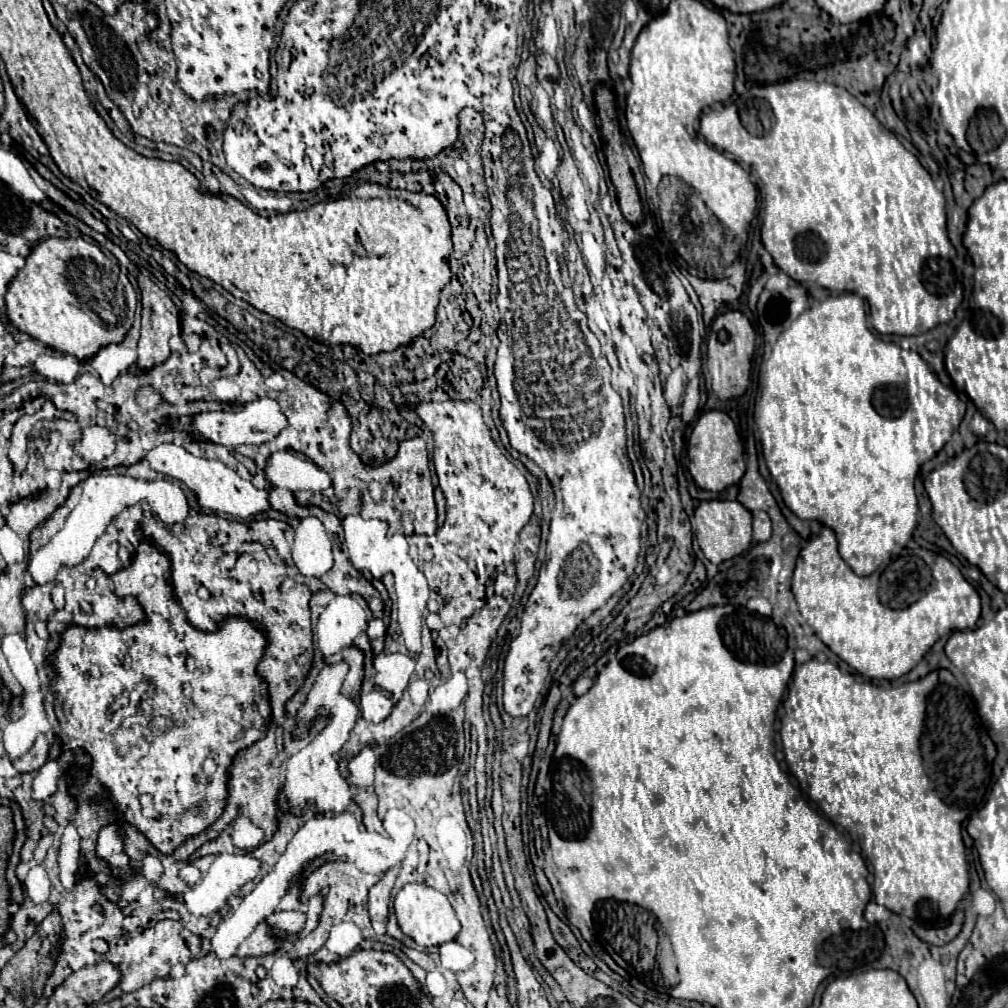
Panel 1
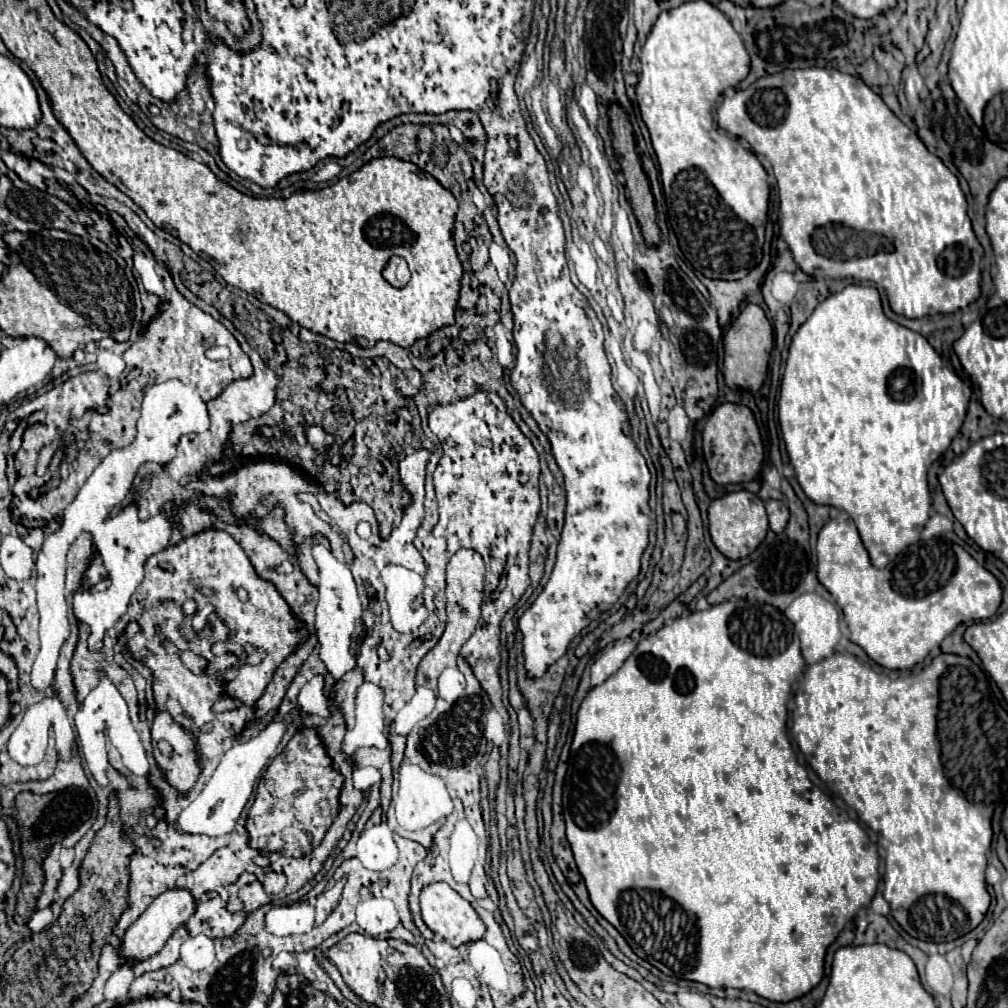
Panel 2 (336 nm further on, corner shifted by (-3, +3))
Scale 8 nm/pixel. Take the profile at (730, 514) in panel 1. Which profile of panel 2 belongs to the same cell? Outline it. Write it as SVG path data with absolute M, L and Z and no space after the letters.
M747 490L731 492L723 498L717 498L709 506L711 540L717 546L717 550L731 560L739 560L739 558L749 556L763 542L767 530L769 530L769 522L767 522L767 514L765 514L765 504L753 492L747 492Z

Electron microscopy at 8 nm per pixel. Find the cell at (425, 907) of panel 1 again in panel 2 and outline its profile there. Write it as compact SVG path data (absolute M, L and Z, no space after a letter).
M435 882L421 890L421 914L425 924L439 936L443 936L451 946L459 948L461 944L481 940L485 936L485 924L473 910L473 906L461 898L449 884Z

